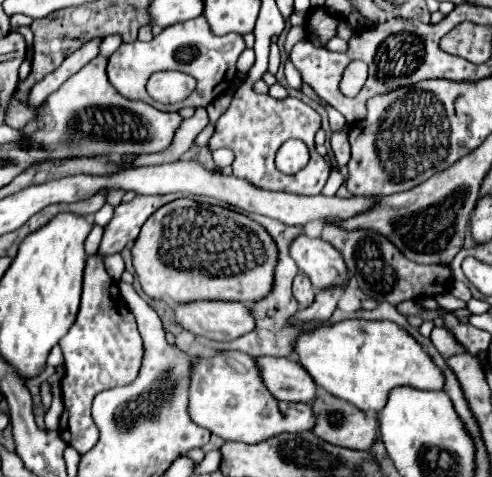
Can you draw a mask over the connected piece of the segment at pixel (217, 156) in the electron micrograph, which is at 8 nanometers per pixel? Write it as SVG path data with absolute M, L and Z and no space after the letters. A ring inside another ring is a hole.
M218 149L212 152L212 158L220 169L230 166L234 161L234 154L229 149Z

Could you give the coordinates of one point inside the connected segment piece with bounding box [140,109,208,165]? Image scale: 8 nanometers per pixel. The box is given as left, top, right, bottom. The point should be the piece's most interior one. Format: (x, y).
(189, 128)

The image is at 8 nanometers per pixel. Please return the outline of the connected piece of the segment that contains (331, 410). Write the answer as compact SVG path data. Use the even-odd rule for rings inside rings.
M318 391L316 401L312 403L312 409L316 411L316 427L314 433L332 443L332 445L340 445L340 447L348 447L348 449L370 449L376 439L378 439L378 419L366 415L364 411L360 411L358 407L354 407L352 403L338 399L326 391Z

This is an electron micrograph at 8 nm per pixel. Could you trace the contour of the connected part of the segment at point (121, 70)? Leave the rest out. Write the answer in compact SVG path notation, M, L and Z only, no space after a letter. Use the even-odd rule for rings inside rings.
M196 17L190 21L174 23L166 27L158 37L154 37L150 43L134 41L134 43L122 43L118 51L108 59L108 79L116 87L120 95L132 101L144 101L160 111L178 111L182 107L208 107L216 97L220 97L228 87L232 87L232 81L236 79L236 59L240 53L246 49L242 35L228 33L228 35L212 35L210 27L204 17ZM166 69L176 69L176 71L188 71L198 85L196 91L174 105L162 105L156 103L152 97L146 93L146 81L152 73L156 71L166 71Z

